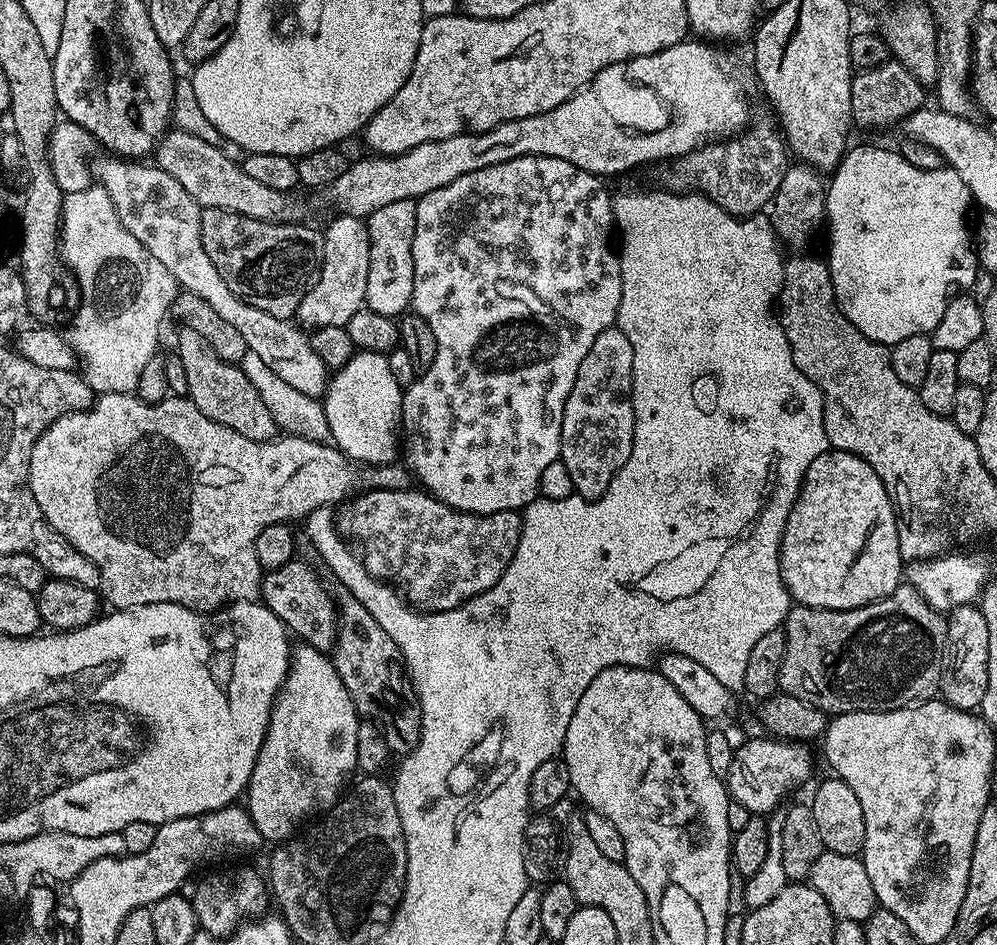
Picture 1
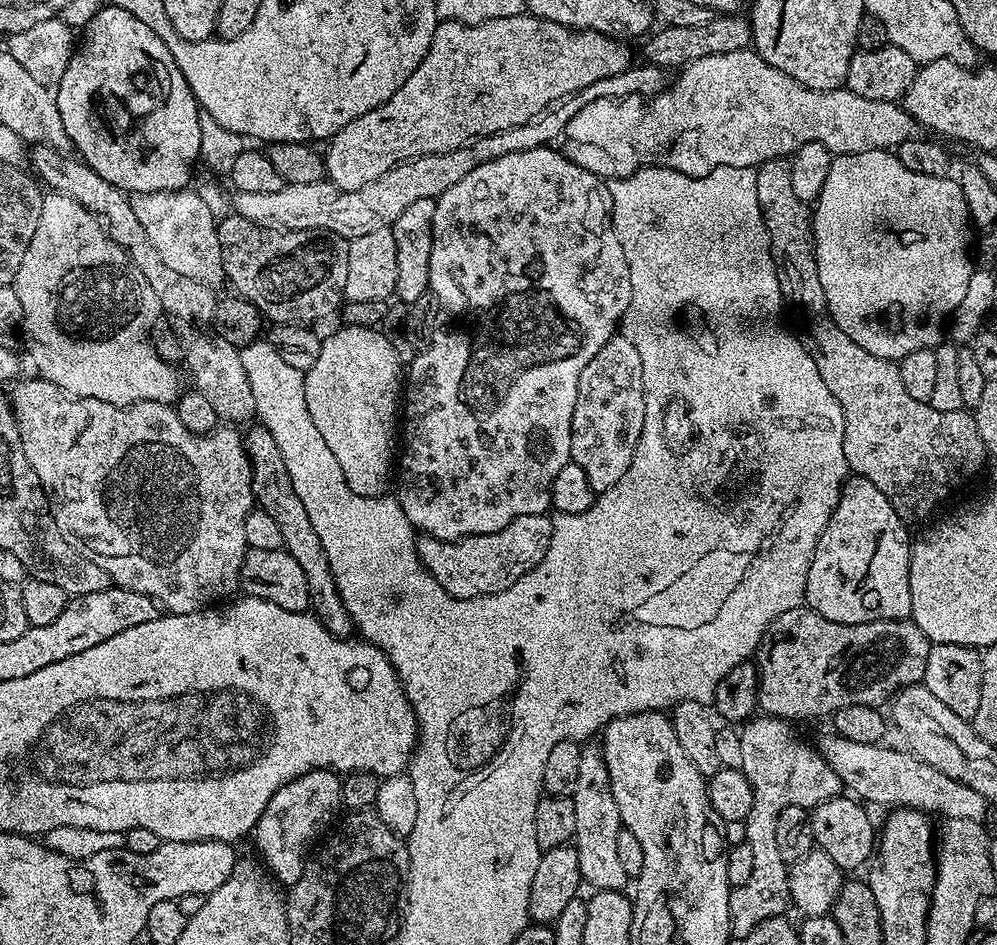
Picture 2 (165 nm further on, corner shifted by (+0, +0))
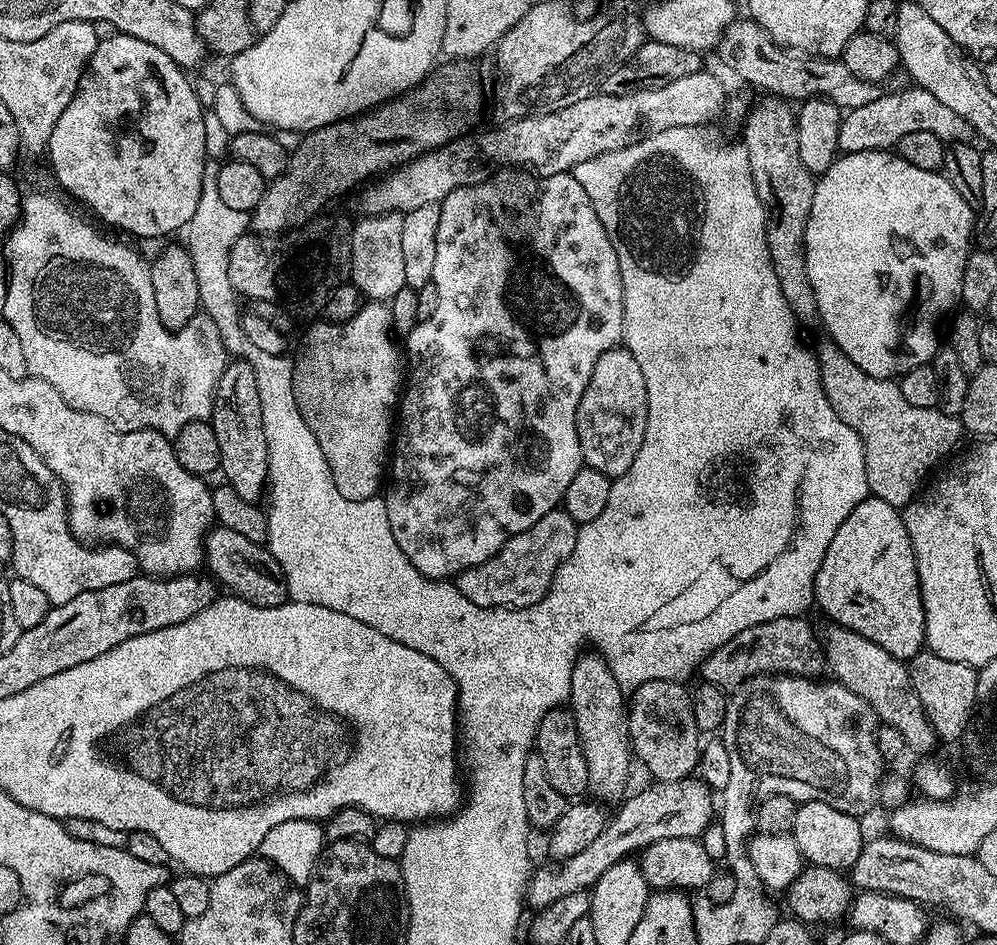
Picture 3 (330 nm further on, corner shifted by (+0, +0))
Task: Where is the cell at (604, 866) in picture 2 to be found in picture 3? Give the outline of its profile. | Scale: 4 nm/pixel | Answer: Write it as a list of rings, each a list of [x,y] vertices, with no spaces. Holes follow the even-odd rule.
[[[595,650],[585,651],[572,669],[570,711],[576,720],[581,750],[589,767],[587,791],[605,805],[619,805],[629,791],[634,753],[628,733],[628,706],[625,689],[618,686],[618,678],[614,678],[603,656]]]

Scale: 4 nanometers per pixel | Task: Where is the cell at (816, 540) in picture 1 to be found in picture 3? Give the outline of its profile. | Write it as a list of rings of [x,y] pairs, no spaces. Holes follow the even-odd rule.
[[[869,495],[868,499],[850,510],[850,518],[838,526],[838,534],[834,534],[834,542],[830,542],[826,558],[822,558],[822,566],[816,575],[814,604],[828,615],[831,623],[854,630],[854,634],[862,634],[862,638],[870,638],[870,642],[882,646],[882,650],[894,658],[910,662],[921,652],[925,647],[926,634],[924,599],[920,593],[916,551],[912,549],[901,509],[890,506],[890,502],[882,502],[882,498]]]

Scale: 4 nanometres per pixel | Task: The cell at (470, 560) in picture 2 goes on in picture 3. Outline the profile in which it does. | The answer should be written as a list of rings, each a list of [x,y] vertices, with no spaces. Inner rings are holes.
[[[566,511],[546,514],[530,530],[514,534],[485,564],[471,568],[455,577],[454,583],[474,606],[483,608],[529,608],[541,600],[552,587],[556,572],[574,550],[578,538],[577,522]]]

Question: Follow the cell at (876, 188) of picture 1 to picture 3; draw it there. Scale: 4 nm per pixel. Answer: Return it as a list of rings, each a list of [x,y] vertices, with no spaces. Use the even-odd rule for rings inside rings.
[[[888,150],[845,152],[837,155],[833,164],[818,176],[814,190],[814,202],[810,206],[806,222],[804,261],[810,278],[810,286],[814,286],[816,314],[819,323],[821,325],[824,323],[824,328],[828,331],[827,339],[838,345],[842,354],[846,354],[846,358],[850,358],[850,362],[854,362],[854,366],[858,366],[858,370],[879,380],[891,380],[899,378],[915,368],[925,367],[936,355],[942,344],[940,319],[944,315],[947,317],[957,307],[960,298],[962,274],[966,270],[968,254],[974,248],[973,223],[973,205],[968,204],[966,198],[962,198],[962,194],[958,194],[958,190],[954,190],[954,186],[948,181],[948,177],[943,171],[918,170],[918,166],[910,166],[910,162],[906,162],[901,156]]]

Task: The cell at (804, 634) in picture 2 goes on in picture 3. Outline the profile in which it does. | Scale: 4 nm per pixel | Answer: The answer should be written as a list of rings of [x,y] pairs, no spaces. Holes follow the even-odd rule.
[[[783,616],[774,622],[762,622],[758,626],[750,626],[750,630],[742,630],[730,642],[718,646],[718,650],[710,653],[704,663],[699,665],[698,676],[703,683],[713,684],[723,690],[732,690],[751,680],[754,676],[765,674],[799,674],[811,677],[812,672],[822,668],[822,648],[812,637],[812,628],[807,619],[794,616]]]

